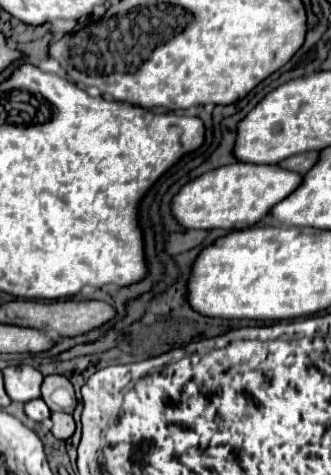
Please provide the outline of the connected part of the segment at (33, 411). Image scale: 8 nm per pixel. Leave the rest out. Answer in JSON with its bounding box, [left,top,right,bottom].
[25,399,51,421]

